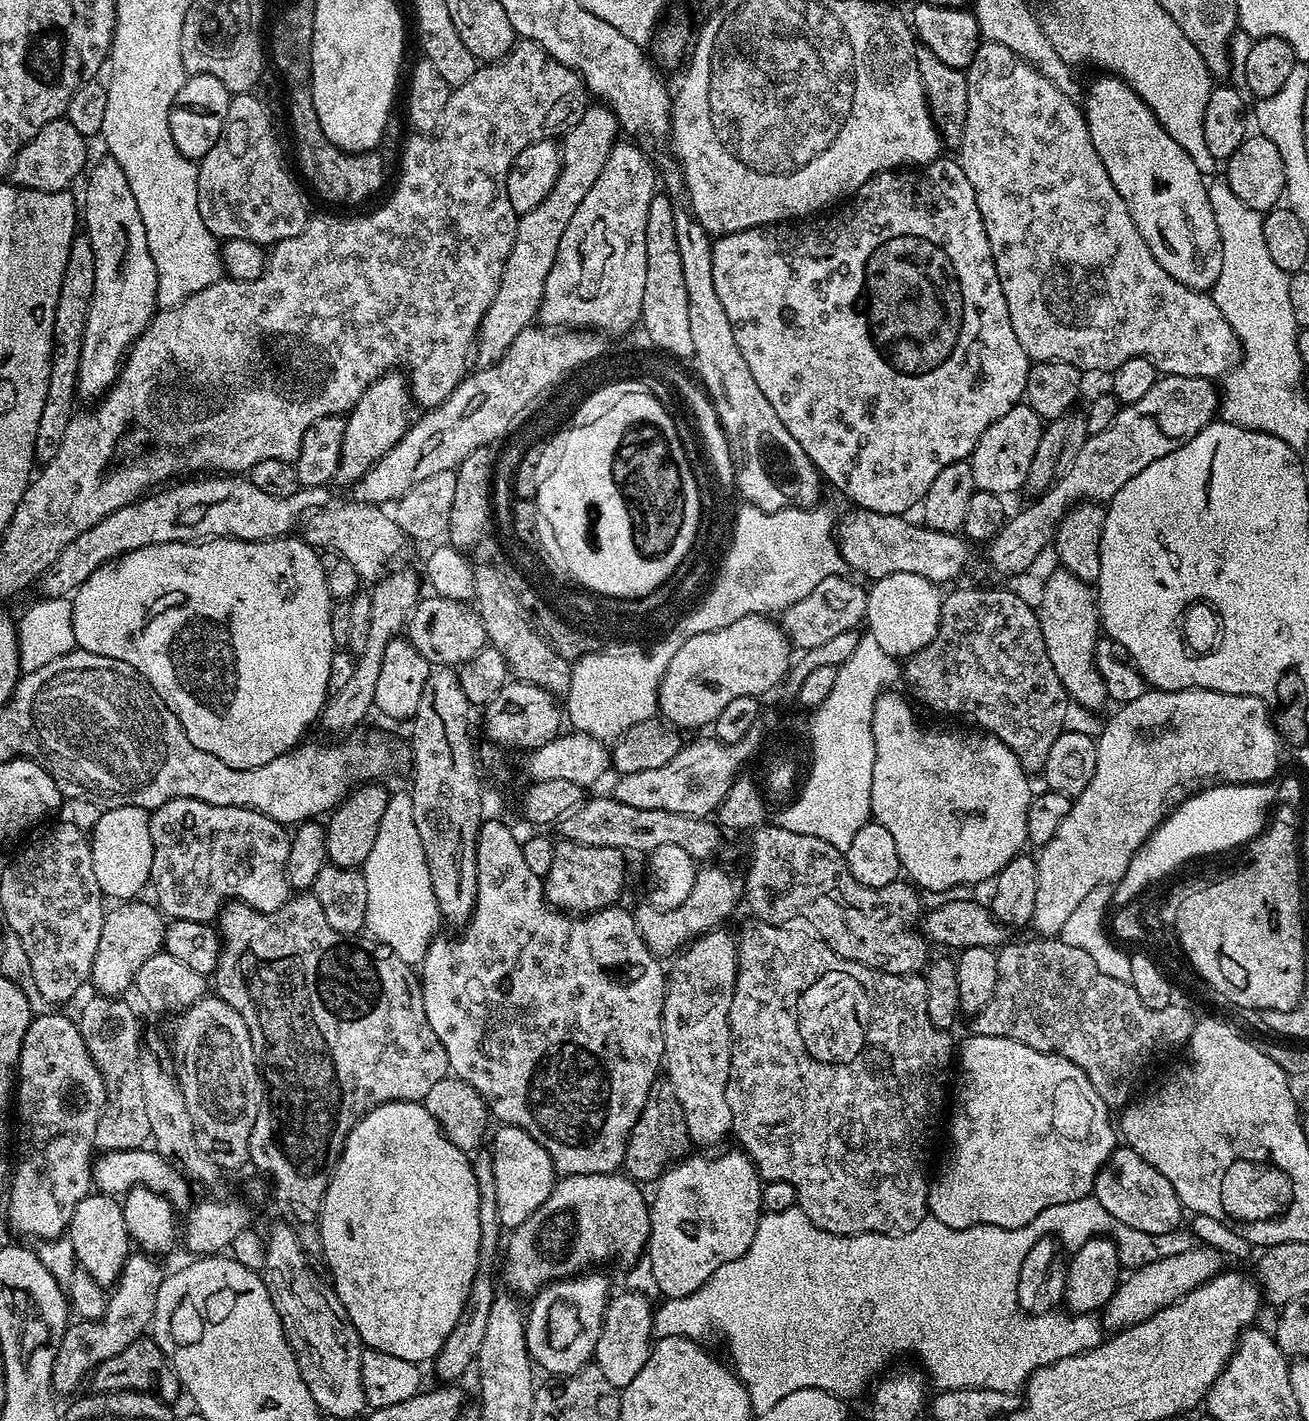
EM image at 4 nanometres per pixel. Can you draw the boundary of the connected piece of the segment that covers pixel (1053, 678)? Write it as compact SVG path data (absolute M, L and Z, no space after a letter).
M956 588L952 593L945 595L941 602L941 621L938 622L937 634L931 639L930 644L923 646L912 656L907 657L904 668L904 680L908 683L908 688L925 704L928 708L933 708L936 712L945 712L948 716L965 716L968 720L973 720L977 729L983 730L989 736L997 736L998 739L1020 760L1020 765L1029 774L1043 773L1046 766L1046 758L1050 754L1050 746L1065 731L1064 719L1066 710L1070 703L1068 691L1062 686L1058 674L1054 674L1054 666L1050 663L1050 657L1046 654L1046 642L1042 642L1042 626L1035 607L1032 608L1016 592L1011 592L1008 588Z

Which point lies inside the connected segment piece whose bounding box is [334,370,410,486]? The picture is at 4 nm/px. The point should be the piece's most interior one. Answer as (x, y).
(378, 421)

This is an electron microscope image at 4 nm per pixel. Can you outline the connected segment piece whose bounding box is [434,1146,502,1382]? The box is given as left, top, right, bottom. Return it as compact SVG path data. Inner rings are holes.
M487 1147L477 1148L470 1156L474 1178L478 1184L478 1234L480 1235L480 1267L476 1269L476 1277L468 1291L466 1302L462 1306L462 1314L458 1314L458 1322L454 1322L454 1330L450 1330L450 1338L442 1346L442 1350L436 1355L434 1367L436 1367L437 1381L460 1382L476 1363L478 1350L482 1350L482 1338L486 1338L486 1322L490 1318L490 1306L494 1304L494 1298L498 1294L497 1288L492 1286L492 1263L497 1263L498 1253L502 1248L502 1225L498 1218L498 1198L494 1190L494 1166L492 1154Z

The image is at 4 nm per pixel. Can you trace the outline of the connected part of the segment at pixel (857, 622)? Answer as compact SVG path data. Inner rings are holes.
M841 574L818 582L818 586L814 586L814 590L806 594L806 598L784 609L778 623L788 635L788 643L793 649L803 650L823 646L826 641L836 637L837 634L846 634L859 629L865 623L868 596L865 585L855 584L846 577L847 575Z

